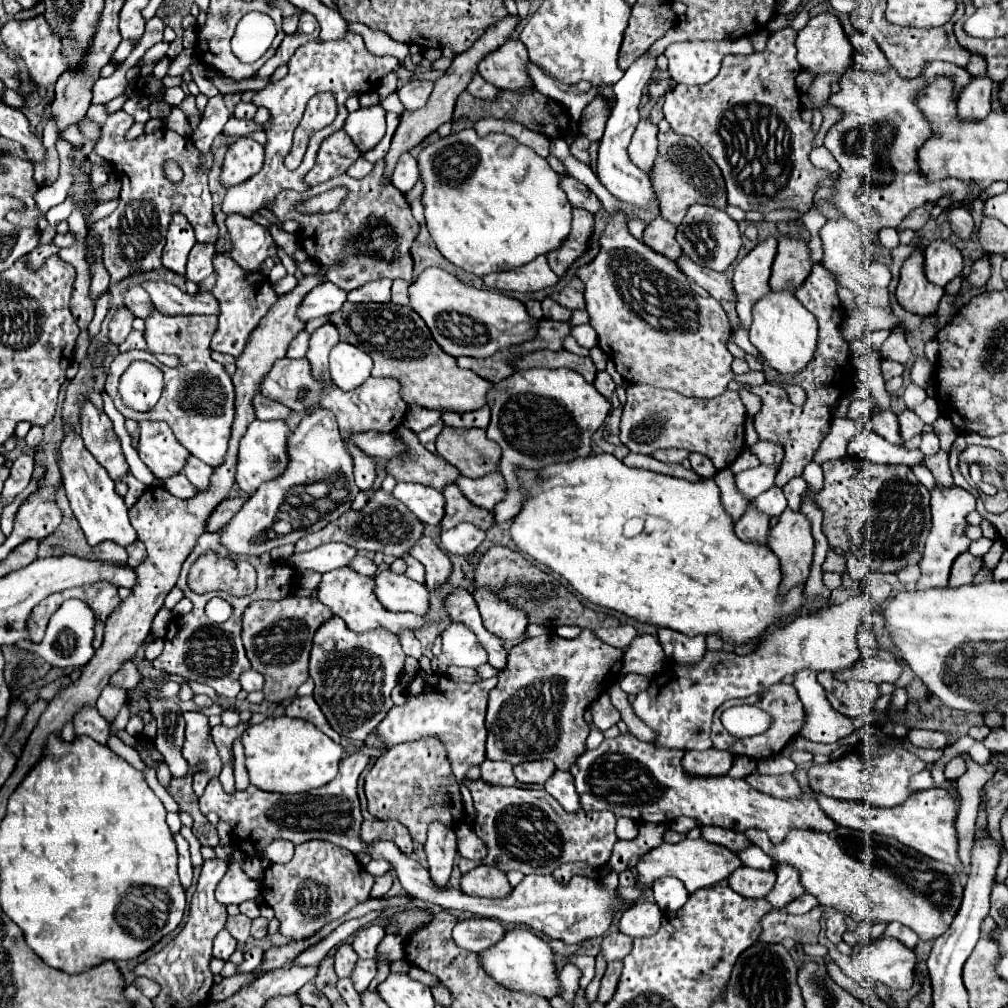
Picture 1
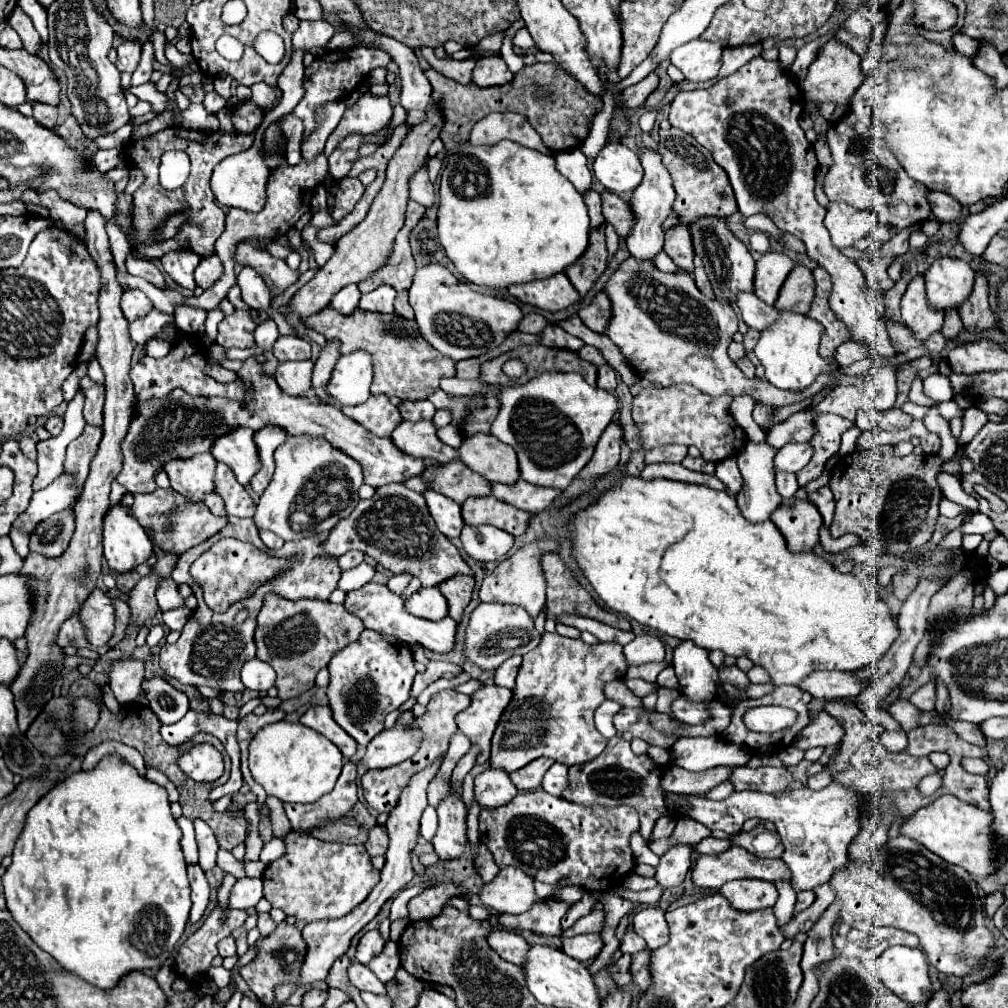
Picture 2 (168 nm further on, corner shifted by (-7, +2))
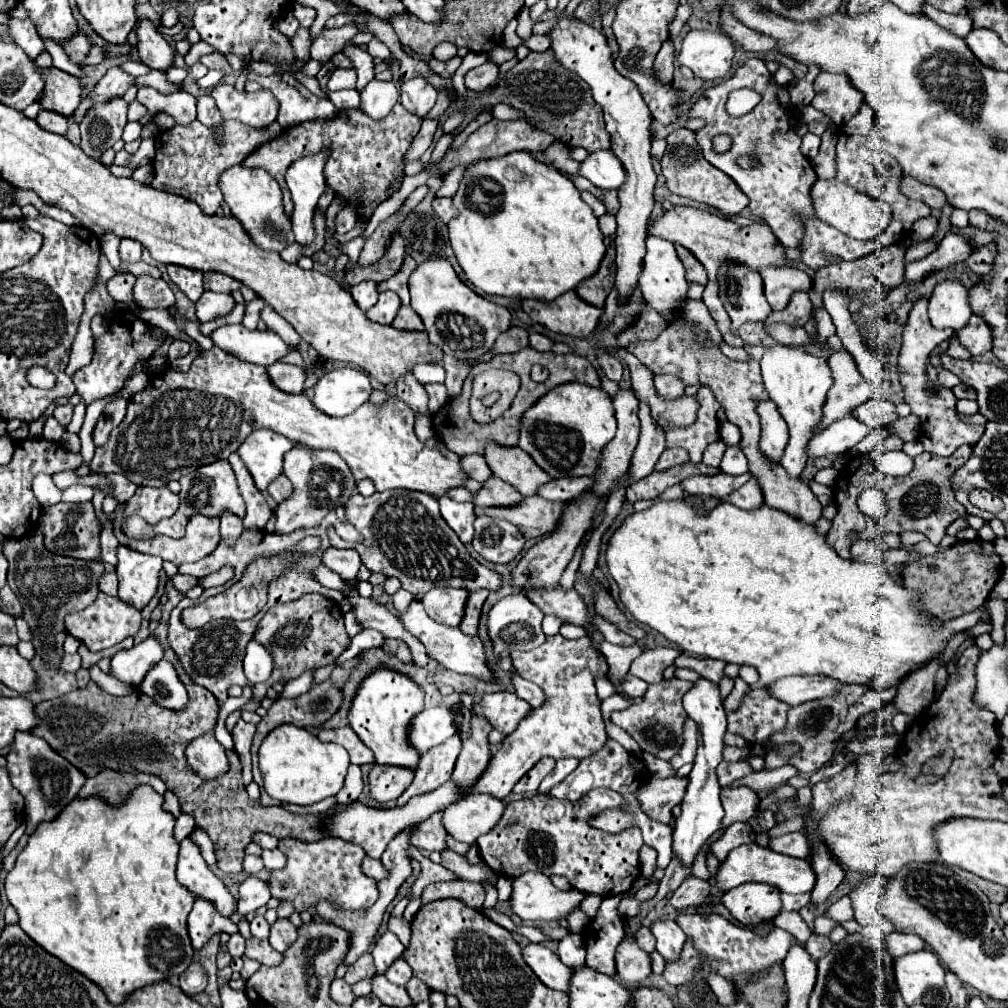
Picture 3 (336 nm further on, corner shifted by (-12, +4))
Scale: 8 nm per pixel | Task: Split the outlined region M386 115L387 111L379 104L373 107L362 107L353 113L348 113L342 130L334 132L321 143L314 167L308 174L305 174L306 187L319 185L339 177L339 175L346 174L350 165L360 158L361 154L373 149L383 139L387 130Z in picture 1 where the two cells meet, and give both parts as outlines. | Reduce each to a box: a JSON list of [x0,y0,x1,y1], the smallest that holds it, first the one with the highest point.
[[342,104,387,154],[305,130,360,187]]

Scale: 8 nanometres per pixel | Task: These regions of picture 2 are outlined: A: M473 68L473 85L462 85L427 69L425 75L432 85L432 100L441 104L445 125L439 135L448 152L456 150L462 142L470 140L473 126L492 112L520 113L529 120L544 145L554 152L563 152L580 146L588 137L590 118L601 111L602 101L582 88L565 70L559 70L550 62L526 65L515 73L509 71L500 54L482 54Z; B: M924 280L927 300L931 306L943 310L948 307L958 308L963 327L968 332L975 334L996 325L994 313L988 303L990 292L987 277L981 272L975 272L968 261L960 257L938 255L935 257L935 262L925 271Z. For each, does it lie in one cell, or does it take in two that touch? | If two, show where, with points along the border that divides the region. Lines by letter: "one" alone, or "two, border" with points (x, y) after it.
A: two, border (514, 75), (510, 81), (503, 84), (492, 86), (474, 84)
B: two, border (975, 272), (969, 293), (958, 308)

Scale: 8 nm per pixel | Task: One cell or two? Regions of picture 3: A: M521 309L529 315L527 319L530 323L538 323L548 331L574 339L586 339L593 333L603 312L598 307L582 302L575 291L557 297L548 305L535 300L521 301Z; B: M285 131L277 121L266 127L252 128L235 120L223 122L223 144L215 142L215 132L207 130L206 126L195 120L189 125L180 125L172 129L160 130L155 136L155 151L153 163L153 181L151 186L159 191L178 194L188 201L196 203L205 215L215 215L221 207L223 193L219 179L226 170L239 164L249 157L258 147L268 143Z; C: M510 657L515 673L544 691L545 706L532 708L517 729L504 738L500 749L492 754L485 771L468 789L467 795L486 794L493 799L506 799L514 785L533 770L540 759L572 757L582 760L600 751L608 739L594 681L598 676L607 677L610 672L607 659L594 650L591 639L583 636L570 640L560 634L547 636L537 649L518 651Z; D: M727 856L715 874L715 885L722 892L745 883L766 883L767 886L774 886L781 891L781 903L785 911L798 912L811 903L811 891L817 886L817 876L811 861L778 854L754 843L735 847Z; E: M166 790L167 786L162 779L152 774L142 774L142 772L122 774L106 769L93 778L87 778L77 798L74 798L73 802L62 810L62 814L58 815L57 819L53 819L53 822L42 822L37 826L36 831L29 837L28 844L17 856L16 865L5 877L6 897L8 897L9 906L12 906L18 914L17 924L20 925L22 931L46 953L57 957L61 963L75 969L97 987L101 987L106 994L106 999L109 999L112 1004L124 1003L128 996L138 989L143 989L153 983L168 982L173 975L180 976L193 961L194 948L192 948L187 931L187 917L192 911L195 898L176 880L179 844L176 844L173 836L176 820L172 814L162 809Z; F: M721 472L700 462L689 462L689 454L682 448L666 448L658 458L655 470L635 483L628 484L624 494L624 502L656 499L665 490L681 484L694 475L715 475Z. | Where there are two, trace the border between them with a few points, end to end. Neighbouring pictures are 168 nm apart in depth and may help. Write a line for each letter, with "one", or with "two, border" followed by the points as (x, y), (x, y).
A: one
B: one
C: one
D: two, border (781, 894), (783, 892), (810, 894)
E: two, border (162, 796), (148, 785), (139, 785), (124, 802), (113, 807), (101, 797), (77, 798)
F: two, border (688, 462), (686, 461), (664, 470), (655, 470)

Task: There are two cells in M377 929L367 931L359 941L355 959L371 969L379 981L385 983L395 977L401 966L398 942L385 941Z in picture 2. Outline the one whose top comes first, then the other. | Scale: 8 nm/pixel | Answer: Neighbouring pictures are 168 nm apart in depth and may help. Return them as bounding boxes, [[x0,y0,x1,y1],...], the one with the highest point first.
[[354,929,386,966],[369,940,401,983]]

